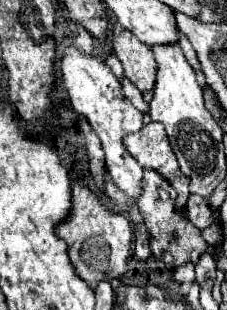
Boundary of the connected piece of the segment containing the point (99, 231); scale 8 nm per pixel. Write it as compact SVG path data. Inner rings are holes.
M73 183L73 211L67 223L61 223L55 231L59 239L67 243L67 253L77 275L95 289L99 281L117 281L127 273L127 257L133 247L133 227L121 213L107 209L95 193L85 185Z

